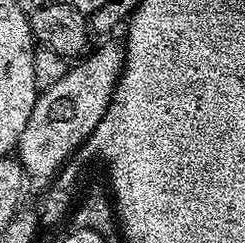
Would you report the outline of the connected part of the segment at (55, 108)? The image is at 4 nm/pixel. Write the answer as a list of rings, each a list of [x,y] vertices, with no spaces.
[[[112,40],[109,44],[104,44],[101,48],[93,47],[91,51],[87,53],[83,58],[77,59],[75,63],[69,67],[66,74],[62,74],[62,78],[58,78],[58,82],[54,82],[54,86],[43,89],[37,95],[36,101],[34,102],[34,110],[30,110],[30,122],[26,122],[26,130],[22,130],[20,135],[20,142],[18,145],[18,159],[20,164],[24,167],[27,179],[32,180],[39,186],[44,186],[49,183],[55,177],[56,173],[64,167],[65,164],[69,163],[73,159],[72,155],[78,152],[78,149],[83,145],[84,141],[88,139],[88,135],[94,130],[94,126],[98,126],[98,122],[102,122],[102,114],[106,114],[106,106],[110,106],[110,98],[114,94],[117,82],[120,81],[120,71],[124,68],[124,44],[121,41]]]

